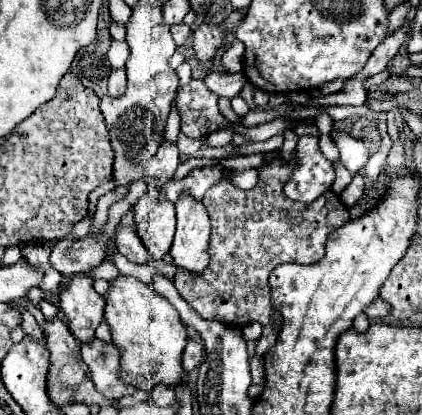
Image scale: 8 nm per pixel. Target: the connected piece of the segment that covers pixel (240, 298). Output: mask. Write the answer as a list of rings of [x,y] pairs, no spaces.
[[[281,159],[265,163],[265,167],[259,169],[259,183],[255,185],[255,189],[249,189],[249,191],[235,189],[233,185],[229,185],[225,181],[213,185],[203,197],[203,205],[205,205],[205,209],[209,213],[209,219],[211,219],[209,267],[201,275],[193,275],[193,273],[183,271],[183,269],[179,269],[177,275],[175,275],[177,291],[189,303],[189,307],[199,313],[199,317],[203,317],[203,319],[221,319],[231,327],[245,327],[245,325],[249,325],[253,321],[263,325],[263,335],[261,335],[261,339],[257,343],[257,355],[255,355],[255,359],[251,359],[251,377],[253,377],[255,385],[263,385],[261,357],[275,343],[277,333],[279,333],[271,325],[273,305],[271,305],[271,299],[269,299],[269,283],[267,283],[271,271],[277,265],[289,263],[289,261],[299,263],[299,265],[313,265],[313,263],[321,261],[323,253],[325,253],[327,235],[349,221],[347,207],[339,201],[339,197],[333,191],[323,193],[323,197],[319,197],[313,203],[299,203],[299,201],[293,201],[293,199],[285,197],[283,185],[287,183],[289,175],[293,173],[293,165],[295,165],[295,161],[285,165],[285,163],[281,163]]]

